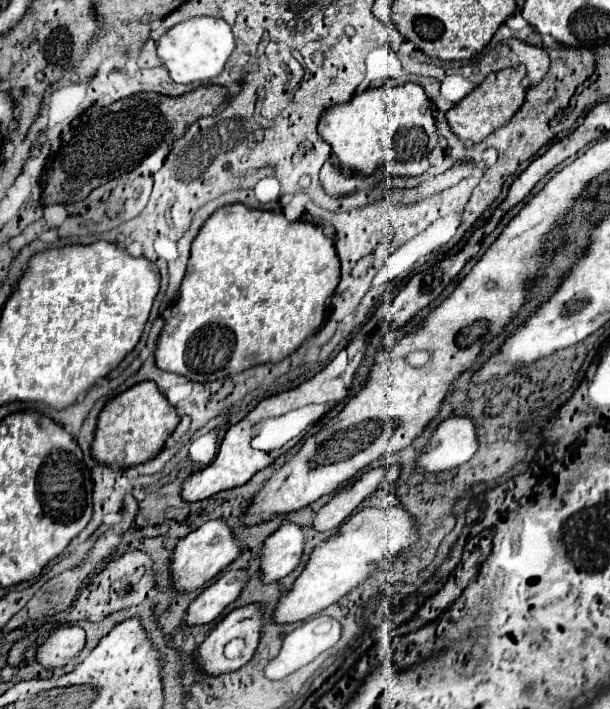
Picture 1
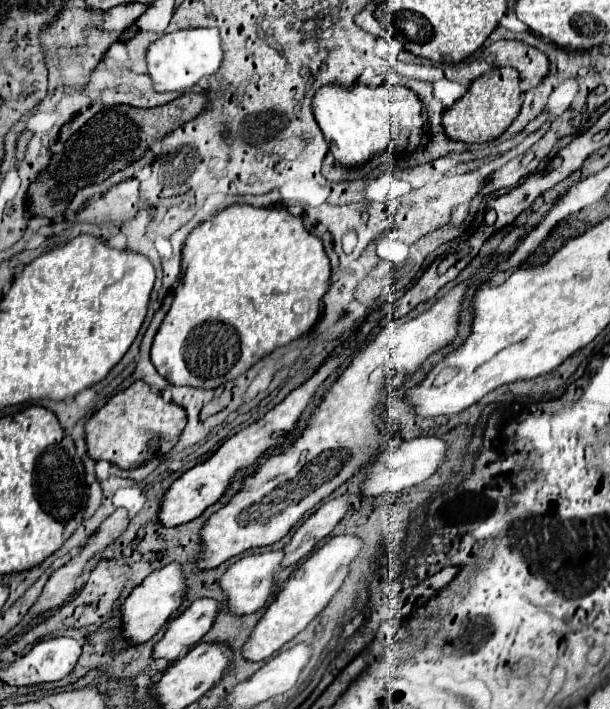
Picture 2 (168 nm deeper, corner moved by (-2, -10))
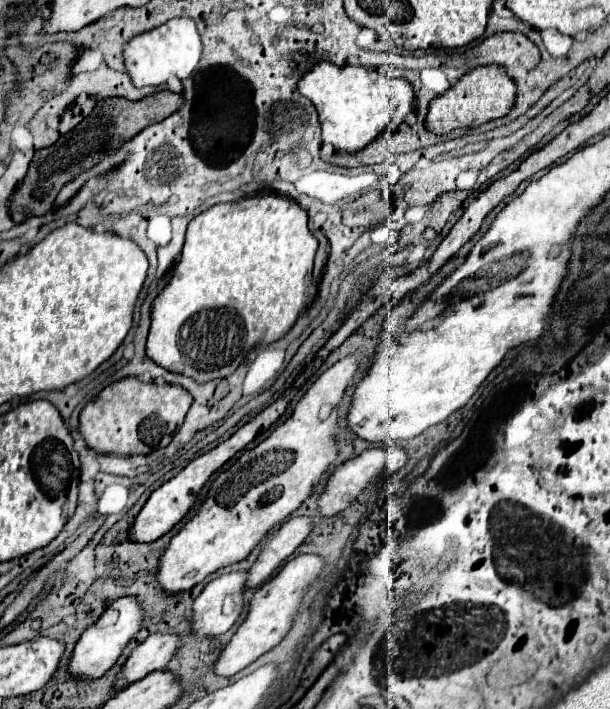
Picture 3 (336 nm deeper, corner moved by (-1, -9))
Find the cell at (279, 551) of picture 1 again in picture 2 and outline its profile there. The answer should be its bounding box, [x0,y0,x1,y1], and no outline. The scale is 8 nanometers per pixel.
[220,550,284,616]

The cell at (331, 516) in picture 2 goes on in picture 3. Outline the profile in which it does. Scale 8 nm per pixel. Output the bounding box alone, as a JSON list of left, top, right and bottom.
[245,517,311,589]

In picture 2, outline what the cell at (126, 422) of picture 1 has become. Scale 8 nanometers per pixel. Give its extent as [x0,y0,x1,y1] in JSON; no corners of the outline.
[86,382,186,470]

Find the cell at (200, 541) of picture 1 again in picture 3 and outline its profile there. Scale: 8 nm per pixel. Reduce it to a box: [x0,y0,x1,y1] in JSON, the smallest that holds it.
[69,597,143,681]

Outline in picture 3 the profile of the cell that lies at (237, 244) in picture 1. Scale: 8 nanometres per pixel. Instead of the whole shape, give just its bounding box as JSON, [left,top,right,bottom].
[147,193,317,381]

